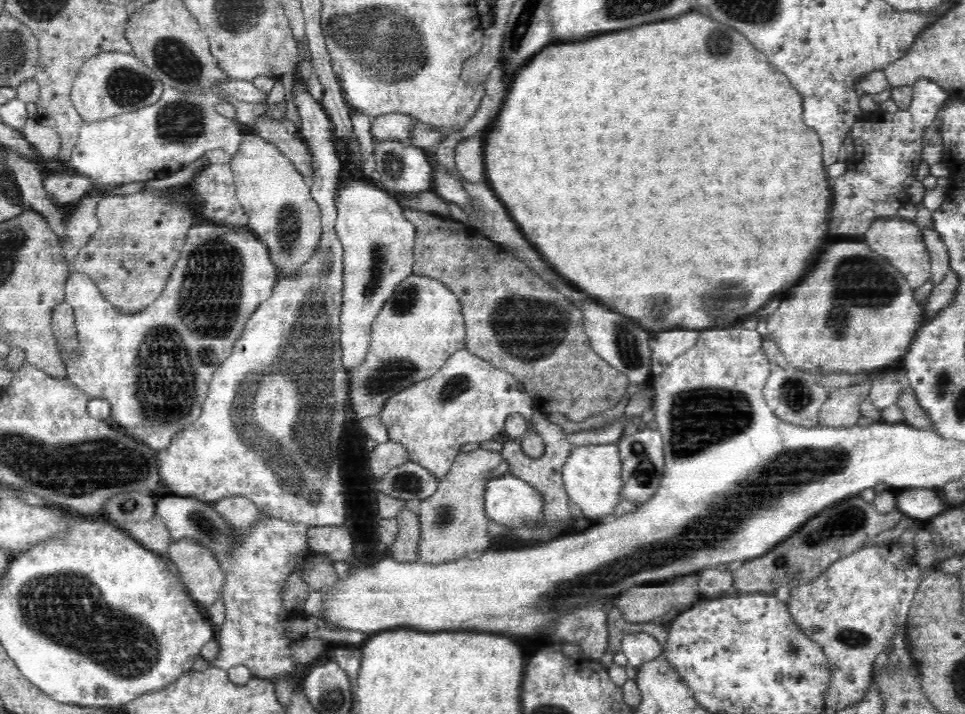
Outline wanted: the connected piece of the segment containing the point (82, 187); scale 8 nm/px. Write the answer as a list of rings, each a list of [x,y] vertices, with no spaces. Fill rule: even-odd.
[[[69,171],[58,174],[47,173],[44,178],[44,189],[59,206],[77,204],[95,185],[89,176]]]

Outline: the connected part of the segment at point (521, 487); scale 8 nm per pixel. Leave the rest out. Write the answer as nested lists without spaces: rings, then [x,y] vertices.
[[[509,473],[487,482],[484,505],[487,518],[506,528],[532,528],[540,516],[544,522],[543,492]]]

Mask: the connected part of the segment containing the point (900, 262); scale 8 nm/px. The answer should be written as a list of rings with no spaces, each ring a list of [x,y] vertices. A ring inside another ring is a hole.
[[[898,216],[887,219],[876,219],[860,238],[874,252],[885,256],[894,268],[900,270],[906,277],[907,284],[912,290],[921,287],[930,280],[931,256],[923,238],[922,229],[912,220]]]

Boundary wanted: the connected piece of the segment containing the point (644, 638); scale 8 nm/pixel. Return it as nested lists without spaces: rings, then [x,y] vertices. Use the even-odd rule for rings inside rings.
[[[644,632],[627,635],[622,639],[621,649],[628,658],[628,664],[635,668],[663,653],[663,647],[658,641]]]

